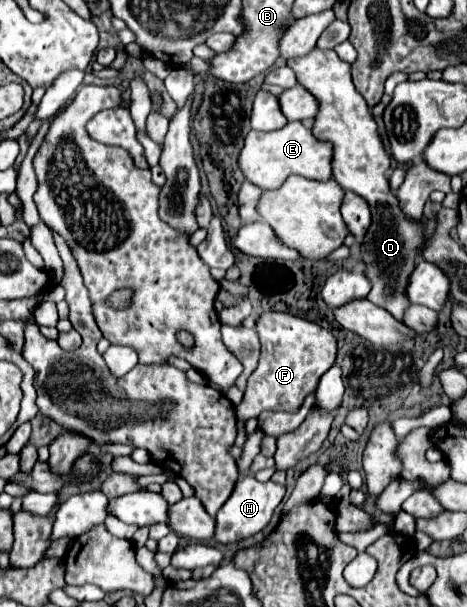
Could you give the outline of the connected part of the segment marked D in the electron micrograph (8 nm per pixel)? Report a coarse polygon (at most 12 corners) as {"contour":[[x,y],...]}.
{"contour":[[314,48],[286,64],[318,100],[344,190],[370,204],[368,300],[396,320],[424,244],[388,186],[390,156],[350,64]]}

